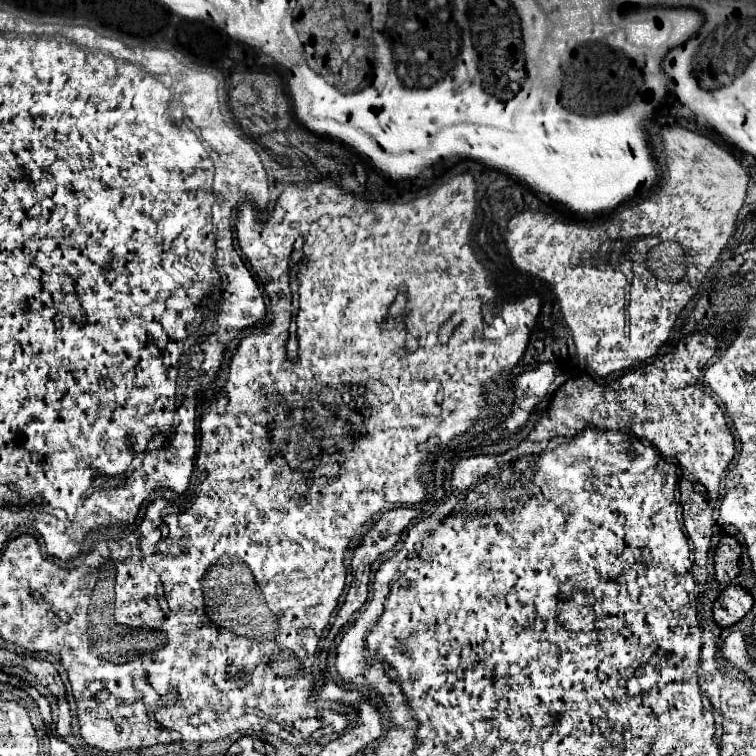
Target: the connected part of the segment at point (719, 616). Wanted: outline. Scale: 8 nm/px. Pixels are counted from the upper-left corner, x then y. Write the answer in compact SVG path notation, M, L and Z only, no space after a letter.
M726 586L726 590L714 602L714 620L718 626L734 626L752 608L754 598L742 586Z

